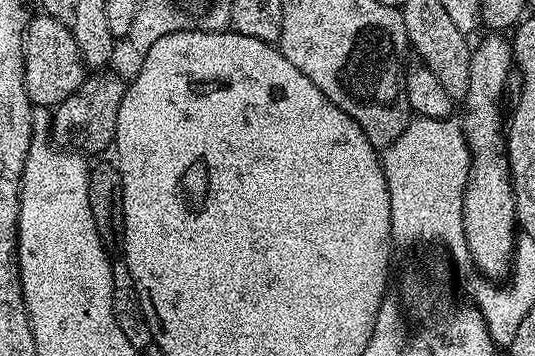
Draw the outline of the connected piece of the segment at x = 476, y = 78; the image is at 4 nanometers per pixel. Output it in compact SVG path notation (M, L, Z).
M491 37L480 47L476 46L471 52L469 65L469 89L465 96L467 108L461 114L463 132L471 150L471 172L467 188L463 194L463 228L465 241L471 254L471 263L480 271L480 276L491 281L508 274L511 260L515 257L515 240L517 238L517 220L515 218L515 190L511 184L511 165L507 160L507 141L505 138L505 111L499 102L503 99L503 90L507 87L507 78L513 75L513 52L510 42L503 37Z

